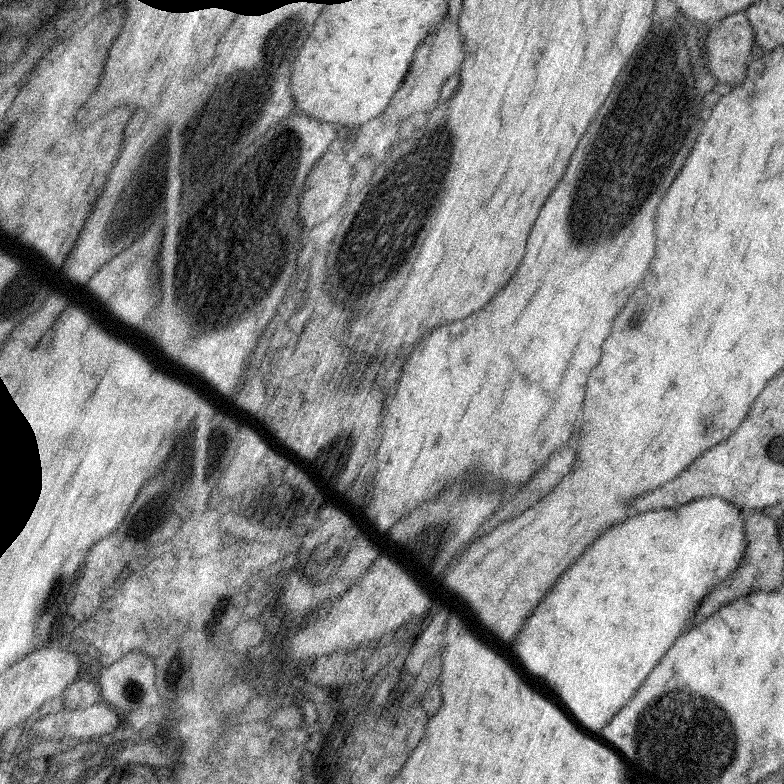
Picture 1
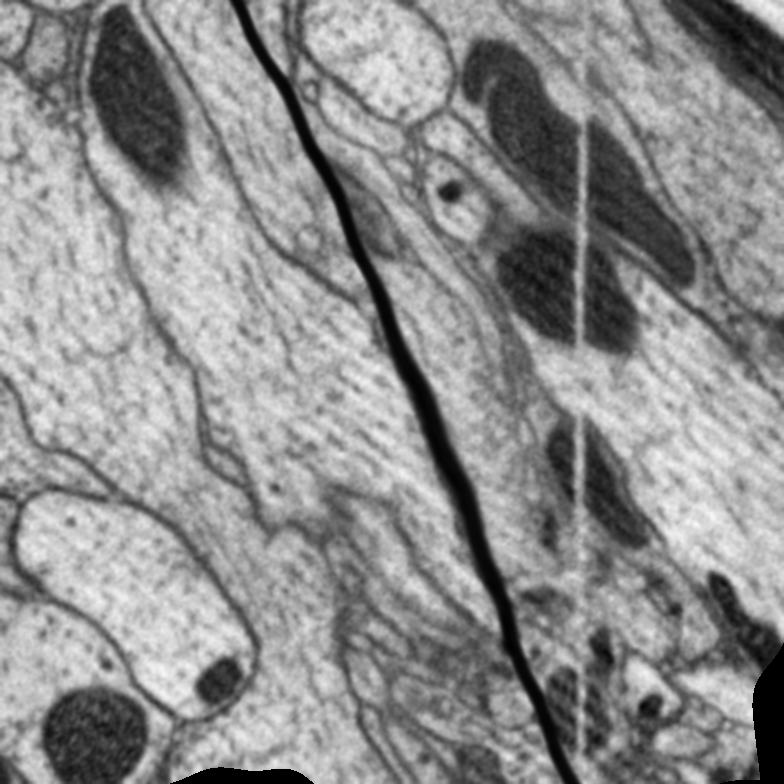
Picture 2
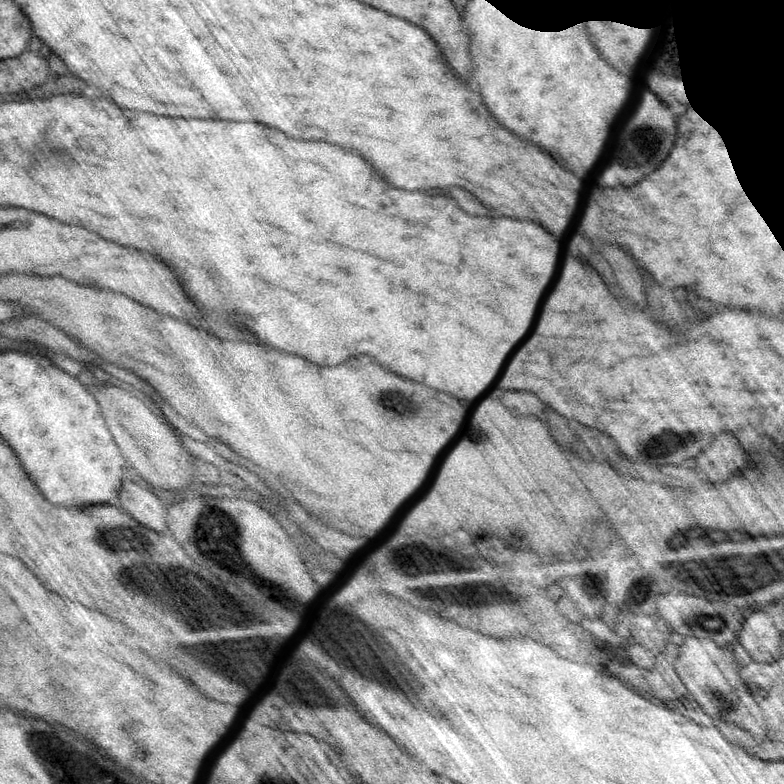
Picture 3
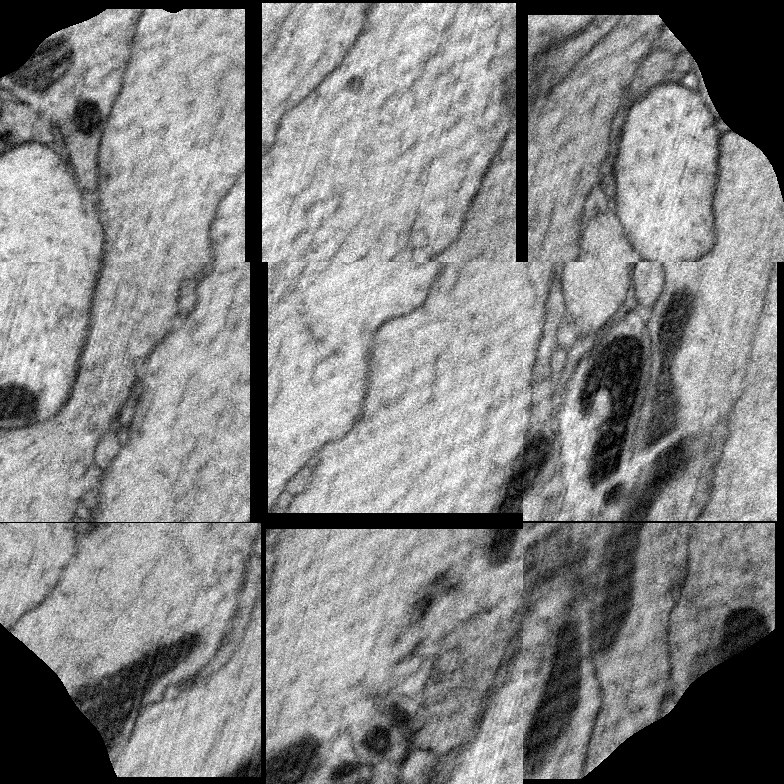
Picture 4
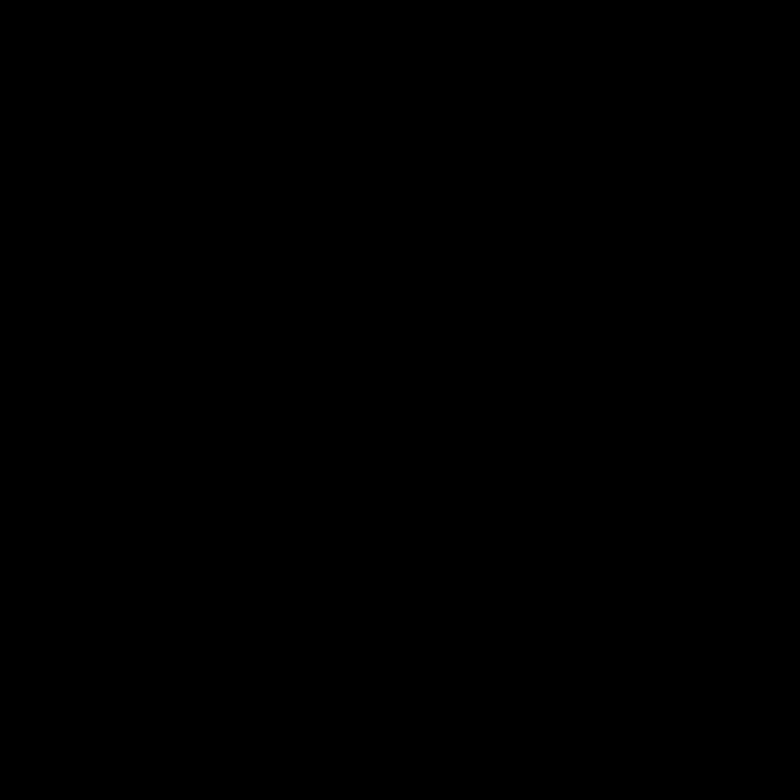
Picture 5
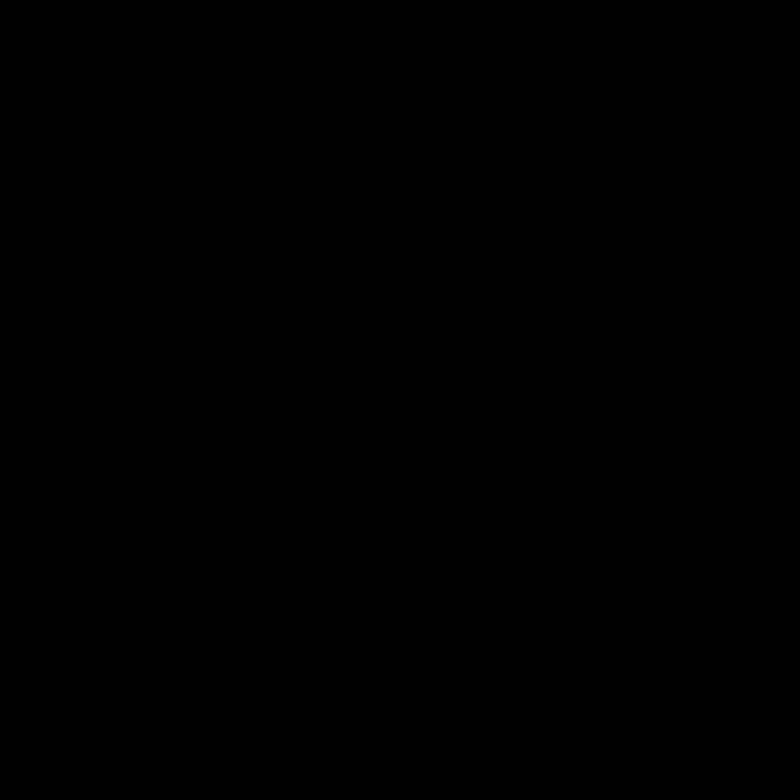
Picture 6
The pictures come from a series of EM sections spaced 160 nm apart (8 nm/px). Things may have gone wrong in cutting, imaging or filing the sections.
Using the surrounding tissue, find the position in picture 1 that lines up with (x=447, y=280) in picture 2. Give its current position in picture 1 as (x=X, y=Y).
(x=301, y=289)

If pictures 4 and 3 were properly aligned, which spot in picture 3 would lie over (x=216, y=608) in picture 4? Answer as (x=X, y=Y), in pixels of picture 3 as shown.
(x=660, y=429)

